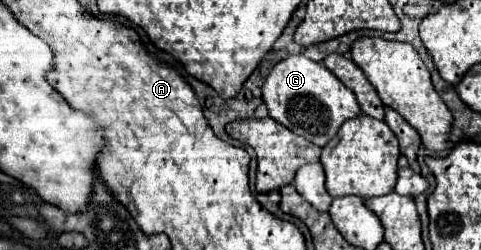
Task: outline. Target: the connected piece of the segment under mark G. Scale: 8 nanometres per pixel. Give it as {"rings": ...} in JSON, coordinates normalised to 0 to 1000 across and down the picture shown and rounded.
{"rings":[[[632,220],[599,228],[557,292],[545,340],[545,396],[557,420],[565,476],[661,588],[682,580],[715,484],[753,452],[740,380],[719,356],[719,340],[703,324],[669,252]]]}

